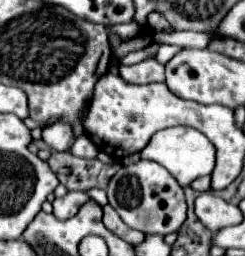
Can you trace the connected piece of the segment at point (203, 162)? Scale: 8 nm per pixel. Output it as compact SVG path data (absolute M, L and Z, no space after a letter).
M170 127L170 129L162 129L140 151L140 159L150 159L150 161L156 161L162 167L166 167L170 171L170 175L182 187L190 185L190 181L194 181L200 175L210 175L212 169L214 169L214 157L216 157L214 145L210 145L210 141L202 133L198 133L196 129L190 129L190 127Z

